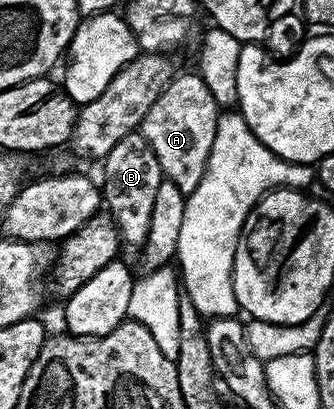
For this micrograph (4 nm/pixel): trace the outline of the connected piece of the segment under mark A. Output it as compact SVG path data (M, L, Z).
M199 73L177 74L166 85L158 101L150 105L150 113L146 113L139 125L138 131L144 135L158 157L163 178L182 189L186 197L198 189L198 181L202 181L202 173L206 173L206 161L214 145L220 114L221 108L216 106L214 97L210 97L210 89L206 89L206 81L202 81Z

